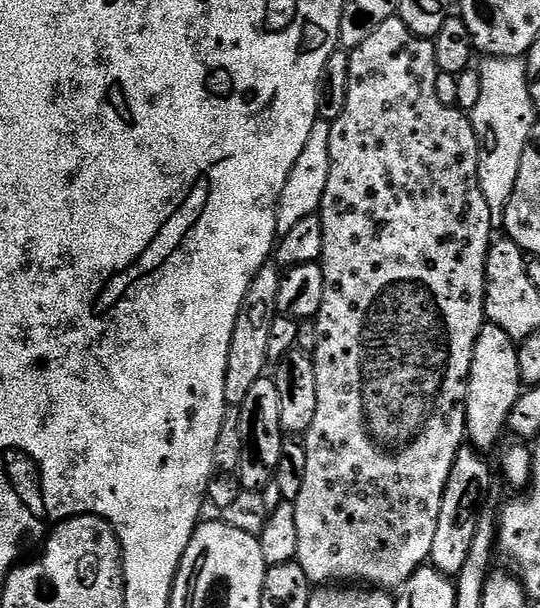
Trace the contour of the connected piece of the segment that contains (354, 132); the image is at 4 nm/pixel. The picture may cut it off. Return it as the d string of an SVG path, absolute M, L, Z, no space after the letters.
M400 16L383 20L359 48L349 51L349 83L347 84L347 108L343 116L329 127L329 151L331 152L331 176L327 176L327 192L319 217L323 224L323 304L315 319L319 332L319 344L313 353L315 381L319 391L319 408L315 408L315 420L303 435L307 452L307 472L303 475L303 488L299 492L295 508L295 525L299 531L299 552L295 561L307 572L313 584L364 584L386 592L396 591L420 566L429 562L431 544L435 541L435 527L439 525L439 508L443 508L443 492L447 476L455 464L455 456L466 441L465 401L469 387L471 360L475 352L475 340L487 325L485 317L485 273L489 243L495 237L491 224L491 208L483 196L479 184L479 160L481 146L468 113L456 106L439 104L439 92L435 92L435 80L439 71L436 64L436 48L427 38L415 36Z

